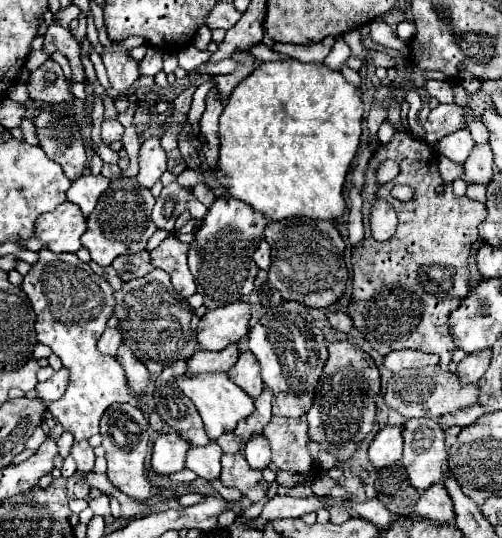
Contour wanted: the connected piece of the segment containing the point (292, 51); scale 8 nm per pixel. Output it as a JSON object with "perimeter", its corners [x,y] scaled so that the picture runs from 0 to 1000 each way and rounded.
{"perimeter":[[[649,69],[637,80],[622,80],[622,84],[582,84],[582,80],[550,80],[546,95],[570,99],[582,110],[606,113],[606,117],[641,117],[649,110],[649,102],[657,99],[661,84],[669,80],[673,69]]]}

